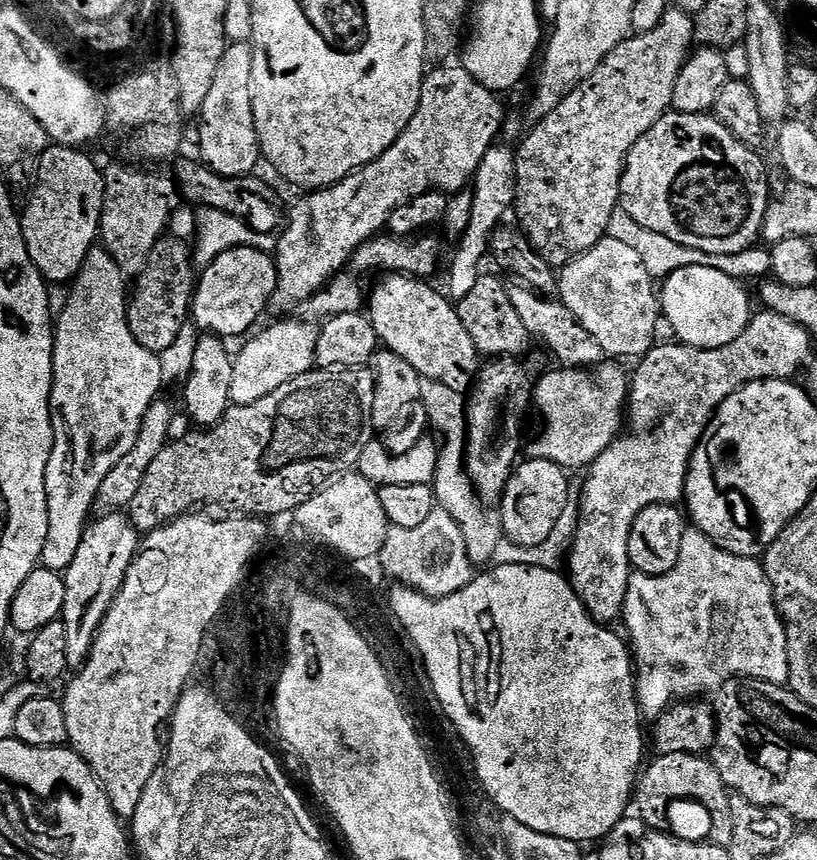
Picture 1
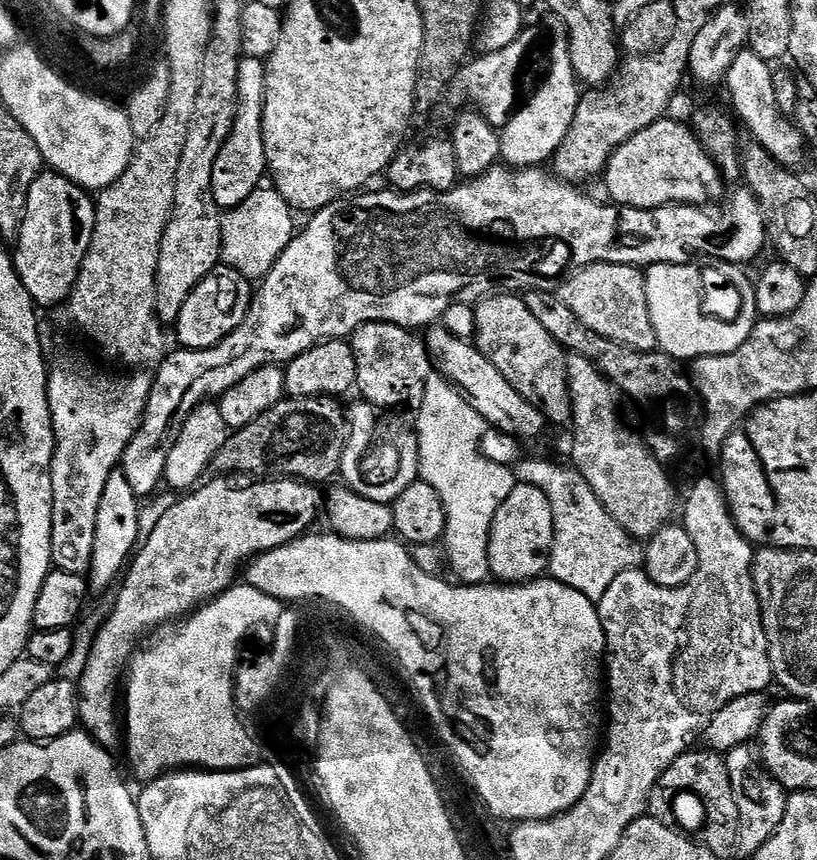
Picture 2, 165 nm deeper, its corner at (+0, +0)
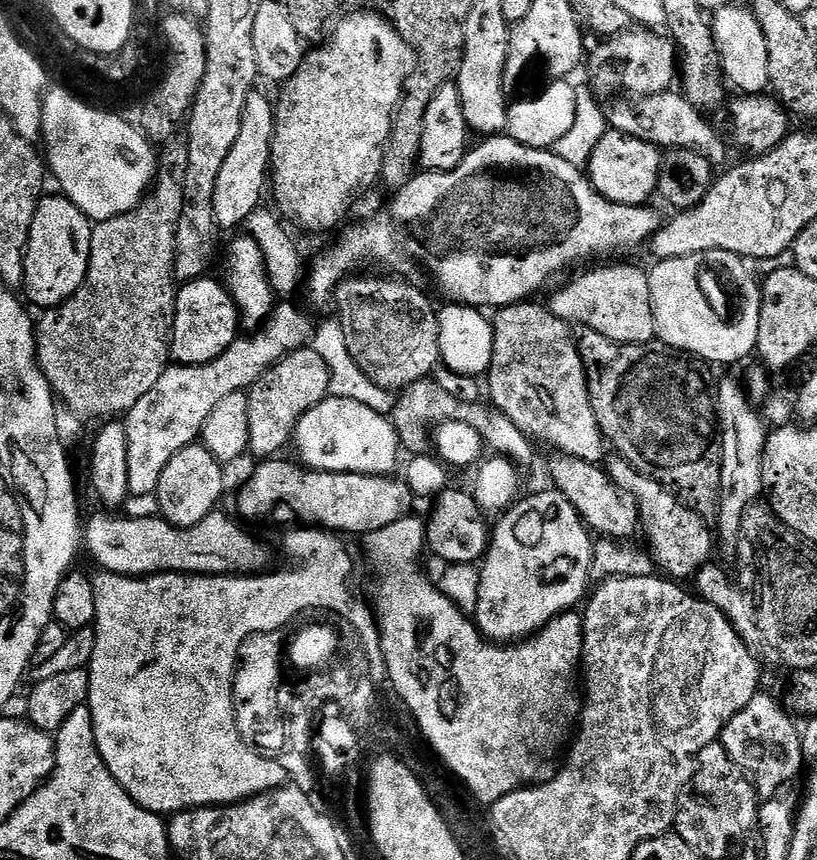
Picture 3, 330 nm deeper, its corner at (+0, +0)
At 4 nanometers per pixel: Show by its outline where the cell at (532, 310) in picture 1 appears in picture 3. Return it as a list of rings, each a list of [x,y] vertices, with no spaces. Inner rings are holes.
[[[619,458],[610,460],[606,464],[607,474],[636,503],[643,531],[648,531],[652,559],[661,569],[664,567],[669,572],[665,573],[673,581],[684,582],[687,576],[695,577],[714,556],[714,532],[711,527],[708,529],[709,521],[699,512],[687,508],[673,492],[667,492],[661,484],[644,476],[630,462]]]

